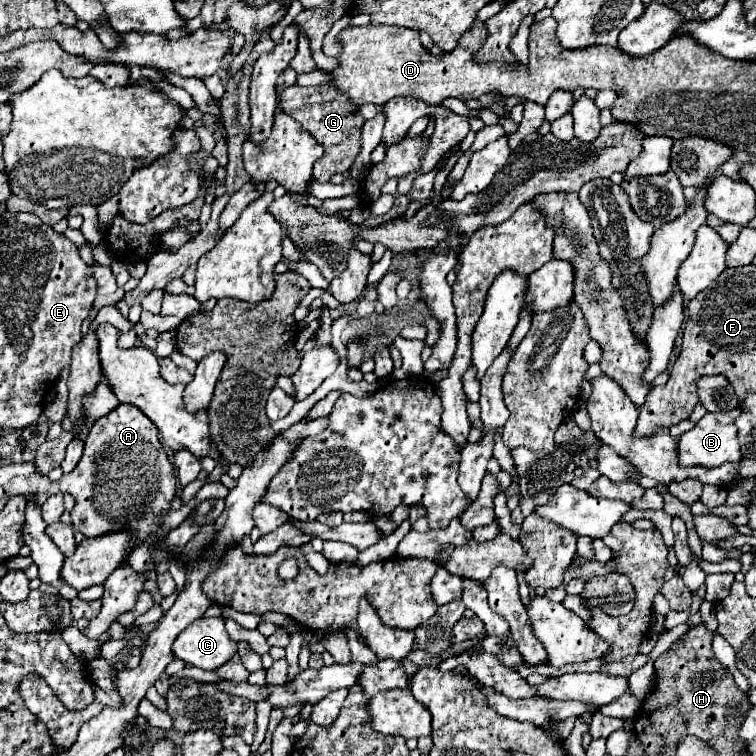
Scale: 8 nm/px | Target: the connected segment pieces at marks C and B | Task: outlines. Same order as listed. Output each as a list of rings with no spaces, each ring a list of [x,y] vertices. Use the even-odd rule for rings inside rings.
[[[199,618],[199,620],[191,622],[173,642],[173,654],[179,660],[193,664],[197,668],[203,668],[203,670],[215,670],[215,668],[223,666],[235,652],[237,652],[237,642],[233,642],[229,638],[223,618]]]
[[[739,408],[735,410],[725,410],[725,412],[707,412],[693,430],[685,432],[679,442],[679,464],[681,466],[703,466],[703,468],[715,468],[725,462],[739,462],[741,450],[739,450],[739,440],[737,440],[737,428],[735,428],[735,418],[741,414]]]

